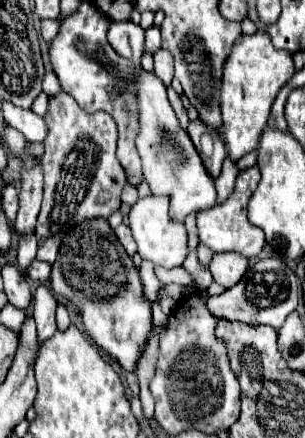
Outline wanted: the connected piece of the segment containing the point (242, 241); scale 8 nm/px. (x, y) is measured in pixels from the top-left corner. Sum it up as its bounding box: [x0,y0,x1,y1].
[197,167,265,259]

